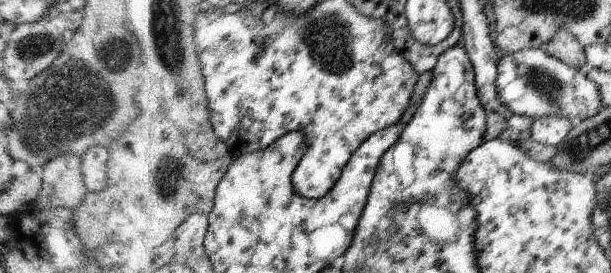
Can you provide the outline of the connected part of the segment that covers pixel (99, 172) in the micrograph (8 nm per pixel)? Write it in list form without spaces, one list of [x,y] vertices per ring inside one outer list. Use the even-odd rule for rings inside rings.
[[[103,145],[92,146],[82,156],[82,179],[88,192],[97,192],[106,187],[108,157],[109,150]]]

